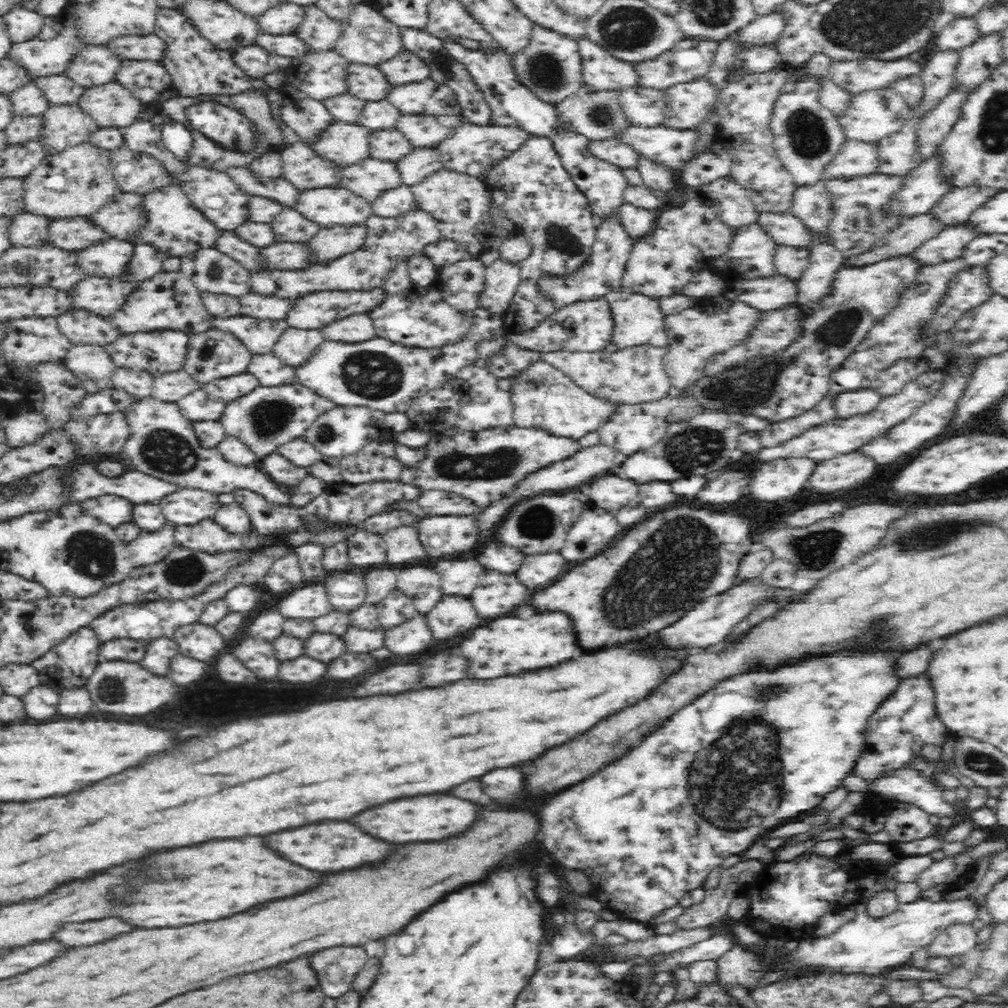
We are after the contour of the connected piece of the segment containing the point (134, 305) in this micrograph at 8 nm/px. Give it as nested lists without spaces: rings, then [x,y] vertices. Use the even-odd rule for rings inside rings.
[[[180,270],[162,271],[150,280],[138,283],[137,288],[127,296],[127,302],[124,305],[118,313],[112,316],[114,325],[122,331],[122,334],[177,330],[193,335],[212,327],[213,317],[204,304],[202,292],[196,288],[192,278]]]

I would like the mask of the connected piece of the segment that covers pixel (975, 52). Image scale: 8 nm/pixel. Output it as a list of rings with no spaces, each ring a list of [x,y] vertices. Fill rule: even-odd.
[[[1002,32],[982,35],[974,44],[960,49],[955,88],[968,87],[972,92],[1002,61]]]

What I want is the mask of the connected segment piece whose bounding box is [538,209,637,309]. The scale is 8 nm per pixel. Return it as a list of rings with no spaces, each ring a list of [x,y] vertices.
[[[618,209],[612,210],[605,215],[596,216],[597,234],[596,242],[592,247],[592,254],[590,260],[580,266],[579,271],[574,272],[572,276],[564,276],[564,278],[553,278],[553,276],[546,276],[540,278],[540,290],[544,291],[548,297],[554,299],[554,305],[557,308],[564,308],[573,302],[589,301],[590,299],[597,299],[605,296],[610,291],[622,289],[622,278],[626,272],[626,264],[630,258],[630,252],[634,248],[634,240],[622,225],[622,217]]]

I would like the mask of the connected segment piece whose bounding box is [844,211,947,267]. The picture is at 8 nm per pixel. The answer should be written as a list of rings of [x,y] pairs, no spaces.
[[[932,211],[914,215],[906,218],[902,222],[902,226],[898,226],[894,233],[886,237],[886,245],[876,246],[870,252],[854,256],[850,262],[845,260],[844,264],[845,266],[860,267],[896,255],[913,254],[916,248],[937,238],[946,227],[946,223],[940,221]]]

